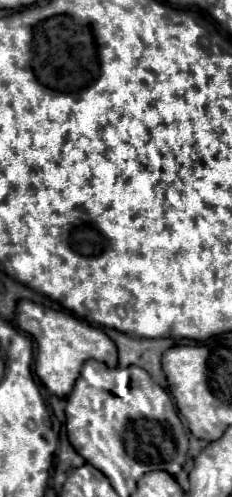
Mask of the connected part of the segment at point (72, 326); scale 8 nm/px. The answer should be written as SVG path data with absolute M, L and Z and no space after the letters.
M22 300L22 302L18 302L18 308L16 308L16 322L18 322L18 328L28 332L38 344L36 376L42 380L42 384L52 394L56 394L60 398L66 398L70 394L70 388L74 386L74 382L80 374L80 366L86 360L94 358L98 362L108 364L110 368L114 368L118 364L116 346L104 334L104 330L94 328L94 326L70 316L68 312L34 304L30 300Z

